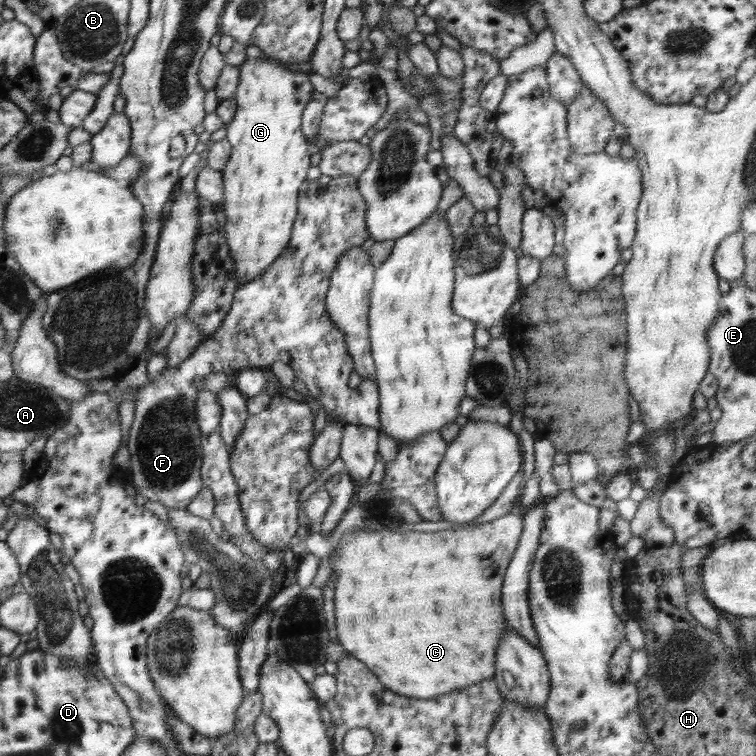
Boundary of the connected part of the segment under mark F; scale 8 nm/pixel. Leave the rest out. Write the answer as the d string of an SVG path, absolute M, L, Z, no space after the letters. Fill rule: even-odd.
M348 176L345 179L332 179L328 184L322 185L318 182L318 180L308 180L306 179L302 186L300 187L300 192L297 198L297 216L295 218L293 224L293 231L288 241L288 245L278 258L266 268L266 271L262 273L262 275L248 281L248 283L242 284L242 286L237 287L236 292L234 293L232 304L228 313L226 313L226 317L222 319L222 323L220 323L220 327L216 330L215 333L212 333L207 340L202 340L199 344L199 347L193 351L193 354L186 358L181 364L177 365L177 368L167 368L163 370L162 376L158 378L158 380L154 380L154 382L149 382L141 387L138 387L138 391L136 391L135 400L134 400L134 417L133 423L131 424L131 429L129 432L129 438L127 439L128 450L130 452L130 467L132 471L131 481L133 481L134 488L138 494L142 496L146 496L148 500L158 501L162 503L164 506L169 508L184 508L190 504L190 501L194 499L200 491L203 490L203 481L201 478L201 462L203 461L203 450L201 449L201 439L204 437L202 433L200 433L200 427L198 427L197 421L197 399L198 392L204 391L204 382L209 377L218 377L222 376L222 373L226 369L231 369L233 372L238 373L244 369L253 369L259 367L270 366L276 361L280 361L288 364L290 368L294 371L295 379L302 380L308 391L310 391L311 402L318 405L323 405L324 409L326 409L327 422L331 420L331 418L337 418L337 420L342 420L346 424L363 424L364 426L372 427L378 430L380 426L379 422L379 387L376 382L375 376L367 377L366 379L362 379L360 385L356 389L352 389L348 387L349 377L354 372L354 362L351 357L348 355L348 348L346 345L346 333L340 329L340 327L336 327L334 325L334 321L330 319L330 315L326 312L325 306L325 298L326 293L328 292L328 287L330 284L330 277L332 276L332 271L336 266L338 259L340 259L340 255L346 252L346 250L360 246L363 242L366 242L370 238L370 231L366 229L366 201L364 197L358 192L357 189L357 179L354 176Z

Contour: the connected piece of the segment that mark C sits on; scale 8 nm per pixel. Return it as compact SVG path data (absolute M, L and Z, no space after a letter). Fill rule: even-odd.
M371 499L361 504L363 510L362 518L371 519L374 523L372 525L373 529L368 529L368 531L361 529L345 531L338 540L336 555L332 554L331 574L332 576L336 576L333 593L335 625L338 640L345 650L346 655L361 660L370 669L370 672L373 672L378 677L378 680L382 681L392 692L419 699L437 697L438 695L470 687L484 679L490 679L496 672L496 651L498 651L498 643L502 639L502 627L506 624L503 618L501 590L506 569L512 560L514 551L516 551L517 542L523 531L522 513L513 511L488 523L476 527L463 527L458 530L447 529L430 533L422 531L402 531L401 528L392 530L390 527L384 527L380 522L377 522L378 518L377 514L374 514L374 507L370 507L376 505L376 501L375 499ZM454 552L456 552L456 556L458 556L460 562L464 560L464 562L474 562L474 564L454 564L452 562L454 560Z

